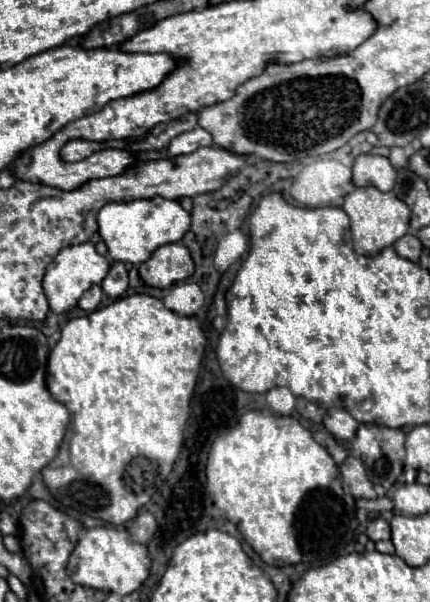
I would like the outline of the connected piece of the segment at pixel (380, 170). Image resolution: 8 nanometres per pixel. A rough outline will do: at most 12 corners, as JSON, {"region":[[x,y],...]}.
{"region":[[361,154],[355,186],[389,192],[397,172],[389,158]]}

